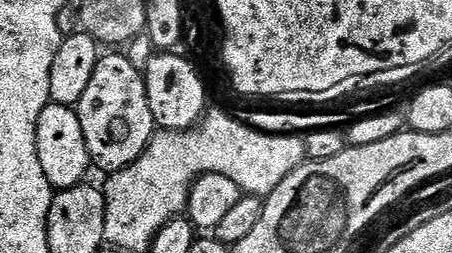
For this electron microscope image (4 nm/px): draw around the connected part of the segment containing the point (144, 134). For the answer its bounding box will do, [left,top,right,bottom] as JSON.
[75,51,157,175]

